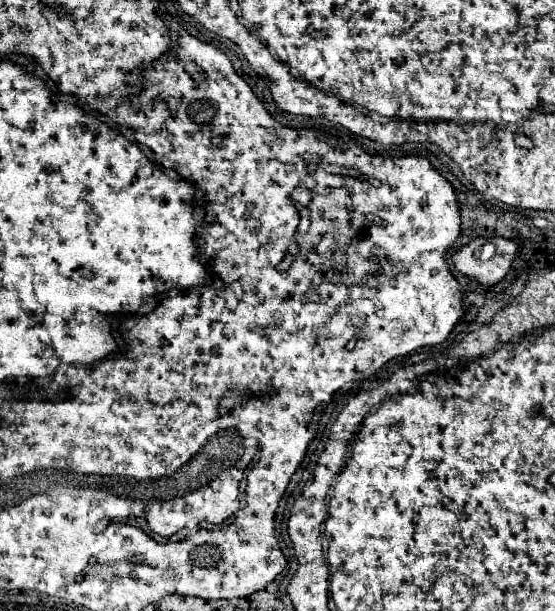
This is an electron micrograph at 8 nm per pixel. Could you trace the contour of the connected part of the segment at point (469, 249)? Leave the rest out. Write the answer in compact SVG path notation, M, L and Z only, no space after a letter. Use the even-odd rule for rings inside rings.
M477 237L475 241L471 241L465 247L457 249L453 253L453 257L451 257L453 265L465 277L469 277L469 279L473 279L473 281L477 281L481 285L495 285L497 281L501 281L507 275L507 271L509 271L509 267L513 263L513 257L517 253L517 243L511 241L511 239L493 237L489 241L497 245L497 253L493 255L491 261L479 261L479 259L473 257L473 251L485 243L483 237Z

